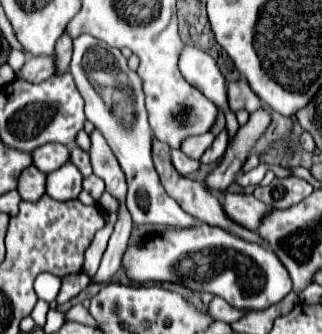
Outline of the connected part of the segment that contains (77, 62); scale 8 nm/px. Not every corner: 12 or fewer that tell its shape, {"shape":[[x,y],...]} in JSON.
{"shape":[[73,41],[87,119],[127,177],[133,225],[199,221],[161,187],[141,79],[115,47]]}

